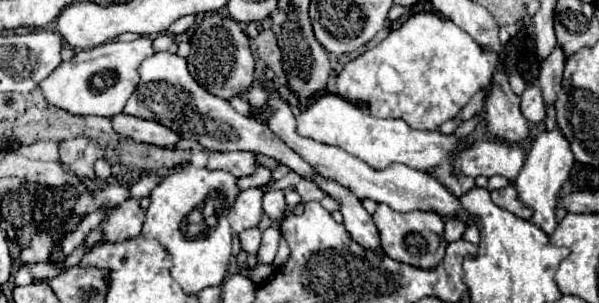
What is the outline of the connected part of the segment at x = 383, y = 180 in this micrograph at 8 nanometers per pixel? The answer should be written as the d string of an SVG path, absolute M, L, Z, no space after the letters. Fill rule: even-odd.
M267 84L265 90L269 92L267 106L271 110L267 126L273 130L273 134L277 134L291 150L295 150L321 176L345 186L347 190L351 190L361 200L369 198L369 200L375 200L377 204L387 204L395 212L429 210L429 212L437 212L441 216L461 216L461 218L467 220L469 226L473 224L469 214L465 214L465 210L461 210L461 204L457 202L457 196L451 194L449 190L445 190L445 186L441 186L441 182L437 182L429 174L425 174L421 170L413 170L405 164L391 164L389 168L379 172L379 170L373 170L369 164L361 162L359 158L355 158L355 156L347 154L345 150L337 148L337 146L327 146L327 144L317 142L317 140L299 136L297 134L297 122L295 122L295 116L291 112L291 108L289 108L289 102L277 92L277 88L273 84Z

